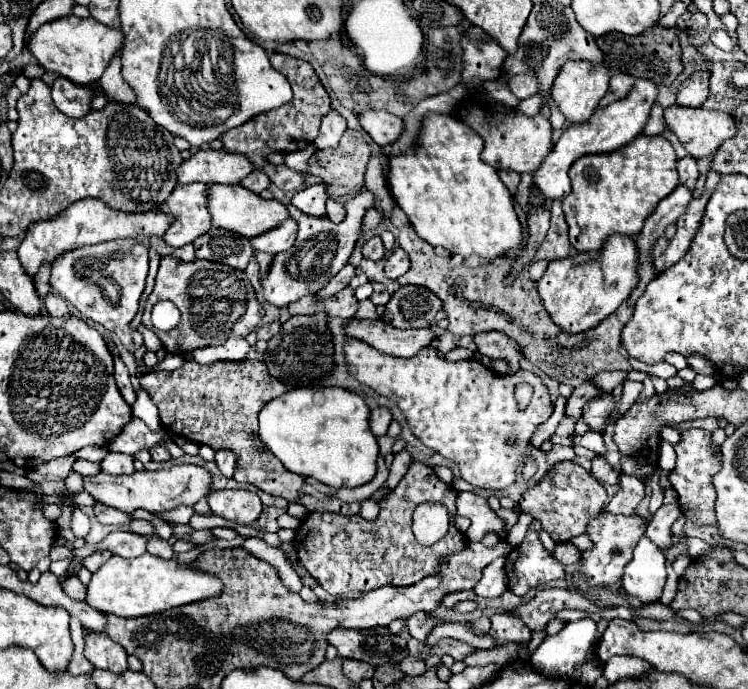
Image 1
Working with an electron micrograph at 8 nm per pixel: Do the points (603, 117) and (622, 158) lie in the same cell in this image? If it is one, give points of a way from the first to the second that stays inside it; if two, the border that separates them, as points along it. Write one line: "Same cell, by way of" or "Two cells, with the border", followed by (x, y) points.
Two cells, with the border (562, 198), (571, 194), (572, 185), (569, 182), (568, 172), (571, 165), (577, 159), (587, 155), (612, 153), (628, 145), (635, 137), (644, 134)

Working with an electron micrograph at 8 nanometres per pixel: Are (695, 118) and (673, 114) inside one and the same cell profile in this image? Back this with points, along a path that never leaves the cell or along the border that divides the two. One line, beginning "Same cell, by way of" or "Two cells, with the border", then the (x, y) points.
Same cell, by way of (680, 123)

